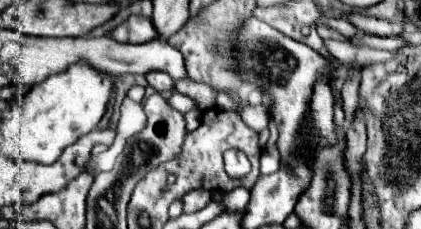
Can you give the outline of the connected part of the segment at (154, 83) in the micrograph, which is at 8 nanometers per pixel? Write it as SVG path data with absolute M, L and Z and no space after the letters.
M150 72L148 78L148 84L156 90L156 92L166 92L166 90L172 90L174 88L174 80L170 80L170 76L166 76L164 72Z

